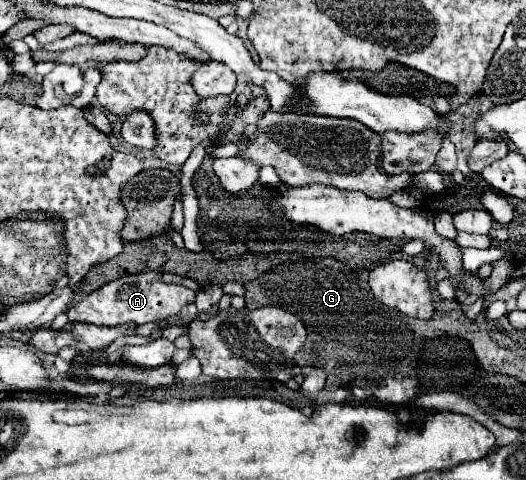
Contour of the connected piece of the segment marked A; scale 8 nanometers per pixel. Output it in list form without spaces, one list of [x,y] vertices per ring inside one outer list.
[[[156,252],[148,258],[148,270],[142,274],[132,274],[132,276],[124,276],[118,278],[98,290],[94,290],[92,294],[88,294],[82,302],[78,302],[76,306],[72,306],[68,310],[68,318],[72,322],[90,322],[90,324],[146,324],[146,322],[154,322],[158,318],[168,318],[180,312],[180,308],[188,302],[194,302],[196,292],[188,290],[186,286],[178,286],[178,284],[164,284],[160,280],[160,272],[158,268],[166,262],[166,256]]]

